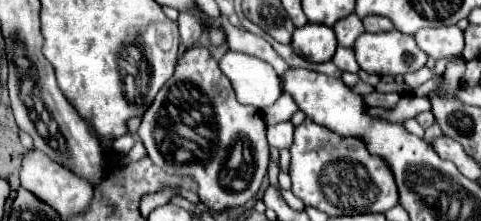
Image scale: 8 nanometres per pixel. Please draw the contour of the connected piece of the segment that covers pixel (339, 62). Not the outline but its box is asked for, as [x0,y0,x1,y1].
[332,46,360,72]

